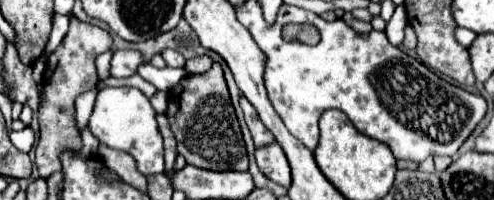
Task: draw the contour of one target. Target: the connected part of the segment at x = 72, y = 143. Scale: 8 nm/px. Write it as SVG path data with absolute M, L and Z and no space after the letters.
M69 16L69 32L65 34L63 42L57 46L57 50L47 60L47 72L43 74L43 86L45 96L39 104L39 124L41 124L41 140L35 150L35 164L39 168L41 178L49 178L51 174L59 172L59 152L63 148L79 150L81 144L81 132L75 122L75 98L97 84L97 70L95 70L95 58L111 48L111 36L87 22L81 22L75 16Z

